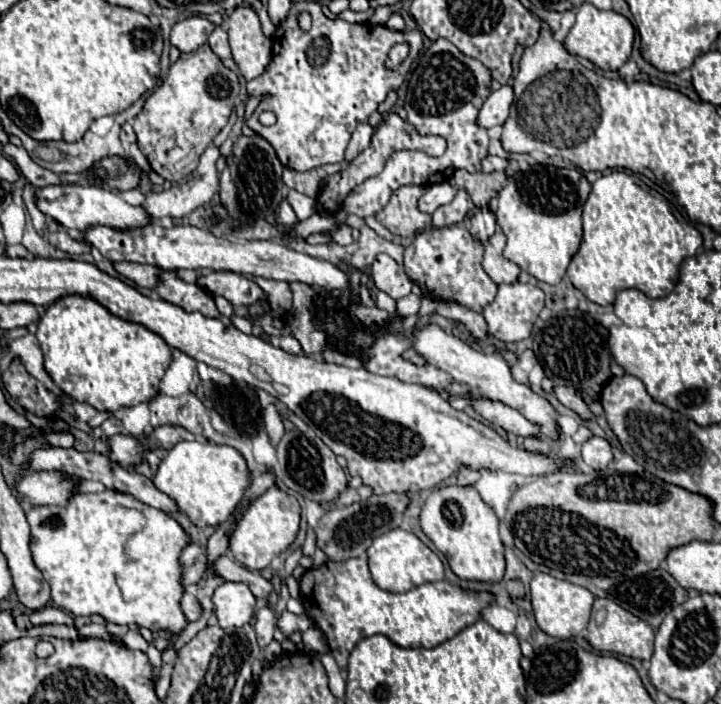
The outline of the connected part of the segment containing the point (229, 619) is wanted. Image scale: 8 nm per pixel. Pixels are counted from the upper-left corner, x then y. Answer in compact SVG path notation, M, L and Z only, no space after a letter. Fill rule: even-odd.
M222 583L214 591L214 611L218 623L226 629L242 627L254 615L256 597L244 583Z

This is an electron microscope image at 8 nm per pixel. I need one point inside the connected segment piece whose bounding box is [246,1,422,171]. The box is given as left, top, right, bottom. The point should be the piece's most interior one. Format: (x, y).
(323, 82)

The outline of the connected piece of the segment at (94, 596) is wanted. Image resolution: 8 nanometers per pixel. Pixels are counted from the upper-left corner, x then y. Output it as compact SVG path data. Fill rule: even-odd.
M104 489L102 493L78 493L74 495L74 499L70 499L70 503L66 507L54 507L54 505L46 505L46 507L32 507L28 511L28 523L32 529L32 555L34 555L34 563L36 567L44 573L44 579L48 581L50 589L52 589L52 601L56 603L56 607L70 611L74 615L102 615L106 621L118 623L118 625L138 625L138 627L146 627L154 633L158 631L180 631L188 625L182 609L180 609L180 599L186 591L186 587L182 585L182 565L180 565L180 553L190 545L190 535L180 527L180 523L170 517L168 513L154 509L138 499L134 499L130 493L120 493L114 489Z

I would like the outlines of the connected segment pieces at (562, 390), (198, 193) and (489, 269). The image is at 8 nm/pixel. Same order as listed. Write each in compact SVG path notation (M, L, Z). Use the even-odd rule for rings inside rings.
M556 385L556 387L554 387L554 395L556 395L556 399L558 399L564 407L576 411L580 417L584 417L584 419L594 419L594 415L590 413L588 405L582 401L582 397L576 395L576 391L574 391L572 387L558 387L558 385Z
M210 145L200 157L198 169L192 173L192 179L184 185L172 187L170 191L162 193L148 193L144 209L150 213L150 217L184 217L192 213L194 209L210 203L210 199L218 191L218 169L216 161L220 157L218 147Z
M496 231L486 247L484 247L484 261L482 261L482 267L484 271L490 275L490 279L494 283L516 283L518 281L518 275L520 275L520 267L514 265L512 261L508 261L502 251L504 251L504 243L506 243L506 237L502 235L502 231Z

